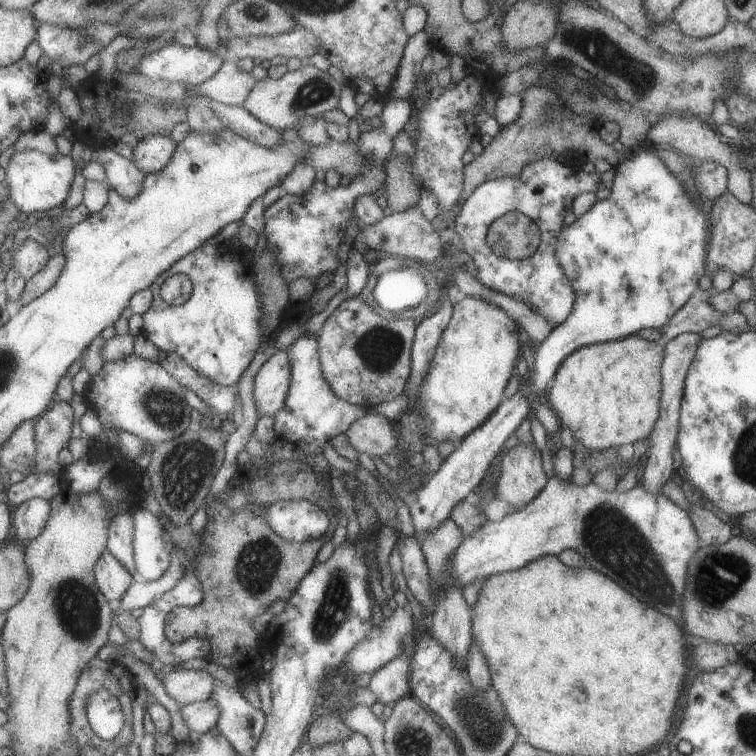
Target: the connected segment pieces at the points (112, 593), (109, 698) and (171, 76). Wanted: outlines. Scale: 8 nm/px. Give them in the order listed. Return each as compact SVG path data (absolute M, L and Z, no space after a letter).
M110 549L98 563L97 579L102 592L115 605L119 605L126 598L126 594L136 580L132 572L126 568L125 563L116 558Z
M102 688L90 696L89 721L98 736L106 740L114 740L122 734L127 718L124 710L122 698L108 688Z
M180 43L150 52L142 58L140 73L154 81L184 82L187 86L208 82L226 64L226 58L204 46L186 47Z

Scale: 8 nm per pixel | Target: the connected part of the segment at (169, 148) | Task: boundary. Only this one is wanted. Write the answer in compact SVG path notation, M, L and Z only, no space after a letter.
M151 135L133 150L136 162L147 175L161 173L173 161L178 144L174 138Z

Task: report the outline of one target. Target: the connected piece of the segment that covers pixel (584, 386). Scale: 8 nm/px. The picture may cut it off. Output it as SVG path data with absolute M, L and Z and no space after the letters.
M640 335L609 343L596 343L575 350L564 359L548 387L548 406L572 436L590 450L608 450L647 438L662 408L662 363L665 347Z

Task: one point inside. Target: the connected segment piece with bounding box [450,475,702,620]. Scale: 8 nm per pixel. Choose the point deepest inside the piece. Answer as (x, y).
(643, 541)

